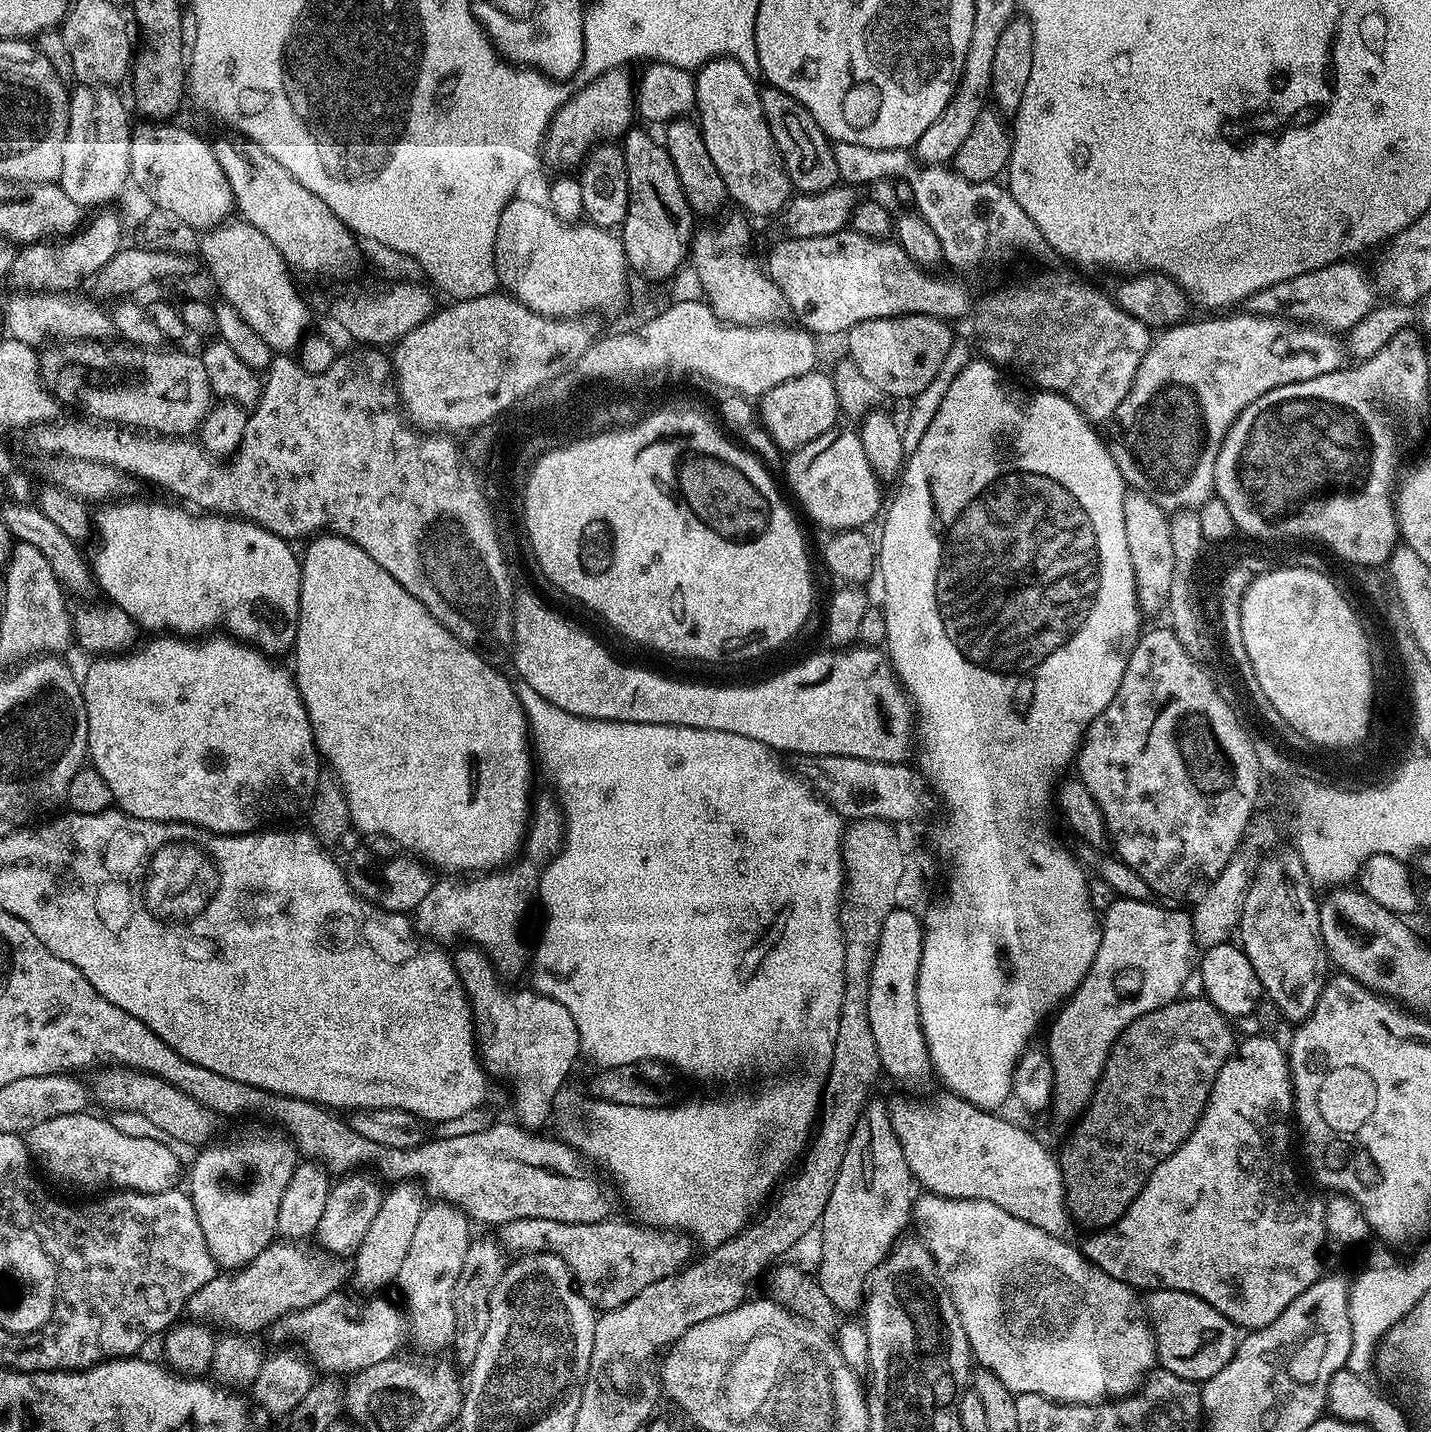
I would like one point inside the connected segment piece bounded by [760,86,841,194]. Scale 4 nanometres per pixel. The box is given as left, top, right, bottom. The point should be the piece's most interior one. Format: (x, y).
(807, 154)

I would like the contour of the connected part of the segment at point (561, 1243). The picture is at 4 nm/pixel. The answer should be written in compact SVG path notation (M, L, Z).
M526 1218L499 1225L498 1239L500 1247L508 1254L544 1252L556 1255L572 1272L572 1277L581 1295L592 1303L592 1307L597 1310L607 1310L630 1302L632 1298L642 1294L646 1286L667 1276L675 1276L693 1259L692 1247L694 1244L685 1233L666 1228L650 1228L639 1222L629 1222L627 1219L626 1221L616 1219L609 1218L589 1224L570 1224L550 1222L546 1218Z

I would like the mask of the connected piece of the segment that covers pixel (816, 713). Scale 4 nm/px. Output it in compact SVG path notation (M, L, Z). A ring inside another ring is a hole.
M517 591L512 601L512 642L510 651L512 651L512 664L516 667L517 674L525 680L523 683L527 688L542 694L542 698L546 698L546 702L558 706L563 712L580 716L584 720L673 724L679 728L718 730L719 732L738 734L742 738L750 738L754 742L762 742L777 754L796 752L795 754L799 757L845 756L846 758L862 758L863 760L886 762L887 764L902 764L909 759L907 756L911 752L913 755L914 752L914 705L908 693L904 691L903 684L896 679L896 673L893 672L892 665L886 659L885 653L879 647L844 646L839 650L828 650L832 652L816 652L813 656L808 656L805 660L800 660L797 664L792 664L789 668L784 668L781 672L776 672L773 676L758 681L757 684L691 684L688 680L671 680L670 677L659 676L658 673L651 672L648 668L635 668L632 664L623 664L622 661L615 660L590 633L583 632L582 629L575 628L572 624L567 624L558 613L551 612L534 593Z

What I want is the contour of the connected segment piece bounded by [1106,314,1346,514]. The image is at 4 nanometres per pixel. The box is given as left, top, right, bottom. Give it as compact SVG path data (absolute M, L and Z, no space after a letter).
M1230 314L1213 315L1216 316L1213 320L1189 319L1163 329L1146 350L1130 394L1126 394L1122 406L1118 406L1107 425L1106 443L1125 485L1146 494L1146 498L1158 502L1169 514L1198 510L1207 500L1213 499L1218 450L1230 426L1250 402L1278 386L1337 372L1346 360L1341 337L1311 323L1279 315L1226 315Z

